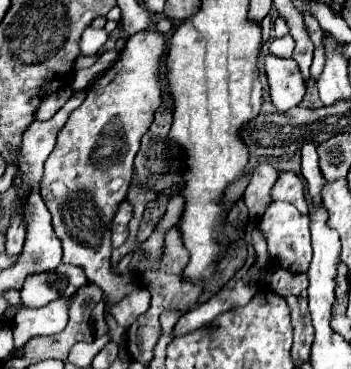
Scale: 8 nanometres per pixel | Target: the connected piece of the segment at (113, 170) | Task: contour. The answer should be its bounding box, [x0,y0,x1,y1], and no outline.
[40,31,166,315]

